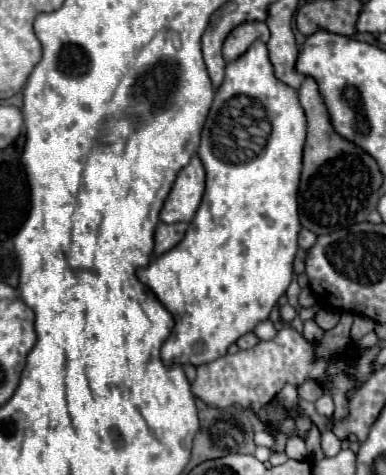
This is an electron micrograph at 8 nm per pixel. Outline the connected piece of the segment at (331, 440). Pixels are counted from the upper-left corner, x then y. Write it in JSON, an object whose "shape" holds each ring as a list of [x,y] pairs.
{"shape":[[[331,430],[321,432],[321,450],[323,450],[325,458],[331,458],[331,456],[339,454],[339,450],[341,450],[341,442],[337,440],[337,436],[335,436]]]}

